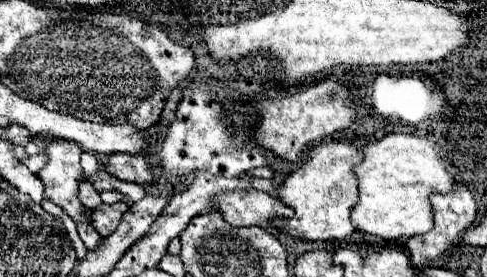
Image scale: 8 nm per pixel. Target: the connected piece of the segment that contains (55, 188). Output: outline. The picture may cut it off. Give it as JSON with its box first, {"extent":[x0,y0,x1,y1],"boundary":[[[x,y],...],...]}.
{"extent":[37,141,91,223],"boundary":[[[53,141],[45,145],[41,151],[47,157],[47,163],[37,173],[37,177],[45,185],[45,199],[59,205],[75,223],[85,223],[91,219],[91,211],[87,211],[79,201],[79,185],[85,181],[85,173],[79,165],[79,145],[73,141]]]}

